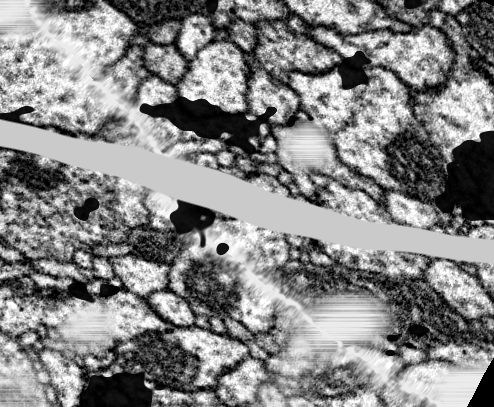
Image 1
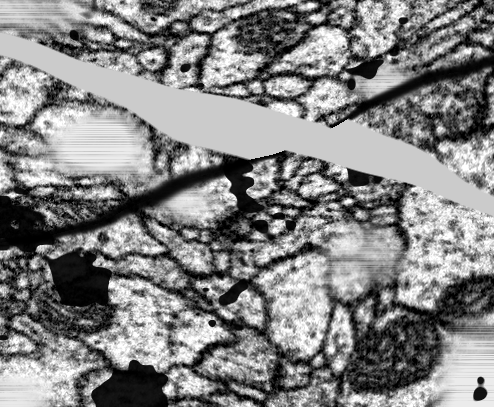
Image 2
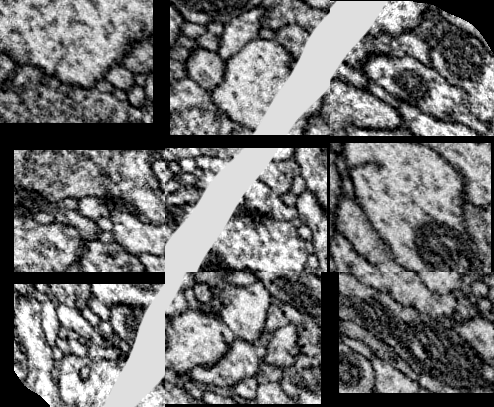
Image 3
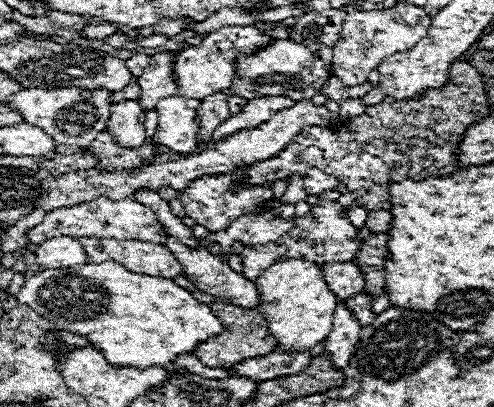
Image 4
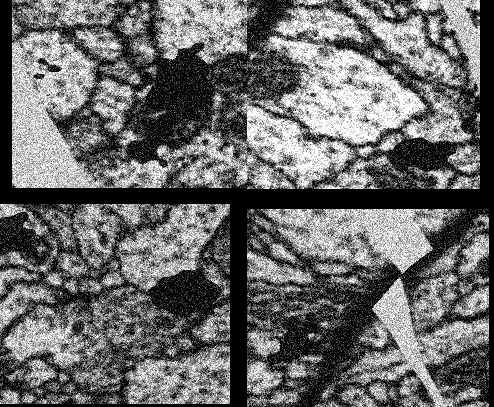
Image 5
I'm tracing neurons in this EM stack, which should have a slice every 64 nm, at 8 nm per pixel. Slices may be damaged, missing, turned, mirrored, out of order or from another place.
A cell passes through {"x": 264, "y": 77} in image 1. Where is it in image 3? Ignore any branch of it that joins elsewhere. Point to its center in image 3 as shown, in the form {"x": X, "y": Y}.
{"x": 319, "y": 169}

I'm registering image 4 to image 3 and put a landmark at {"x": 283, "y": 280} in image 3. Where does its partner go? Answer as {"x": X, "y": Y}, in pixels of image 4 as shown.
{"x": 176, "y": 169}

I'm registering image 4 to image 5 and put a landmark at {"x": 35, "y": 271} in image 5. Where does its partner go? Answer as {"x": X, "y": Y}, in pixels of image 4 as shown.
{"x": 294, "y": 101}

